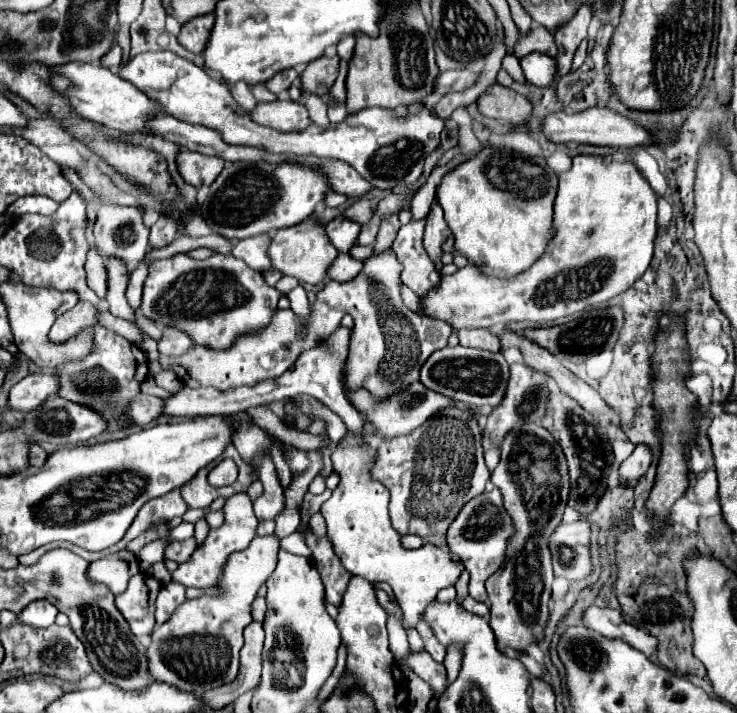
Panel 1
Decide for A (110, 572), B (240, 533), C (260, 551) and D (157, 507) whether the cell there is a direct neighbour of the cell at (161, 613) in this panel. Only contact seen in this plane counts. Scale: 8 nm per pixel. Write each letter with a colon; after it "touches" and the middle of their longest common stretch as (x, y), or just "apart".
A: apart
B: touches (178, 583)
C: touches (171, 614)
D: apart

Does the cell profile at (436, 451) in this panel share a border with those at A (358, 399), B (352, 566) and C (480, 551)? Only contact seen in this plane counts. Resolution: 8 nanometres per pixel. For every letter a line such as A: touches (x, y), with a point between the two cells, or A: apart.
A: touches (416, 427)
B: touches (386, 488)
C: touches (456, 515)

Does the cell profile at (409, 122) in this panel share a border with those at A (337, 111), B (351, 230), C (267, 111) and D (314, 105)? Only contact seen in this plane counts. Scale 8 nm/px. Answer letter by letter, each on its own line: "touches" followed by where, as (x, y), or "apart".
A: touches (340, 121)
B: apart
C: touches (275, 128)
D: touches (320, 124)

